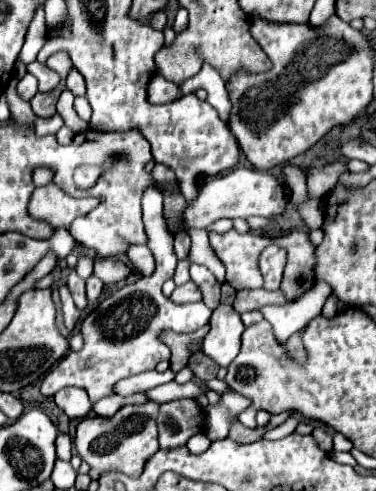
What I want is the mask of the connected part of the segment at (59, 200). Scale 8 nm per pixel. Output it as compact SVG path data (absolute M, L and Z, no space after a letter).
M48 184L34 190L28 210L34 218L52 224L52 228L60 228L60 226L68 228L76 216L88 214L92 208L98 206L98 202L100 202L98 198L76 200L64 194L54 184Z

